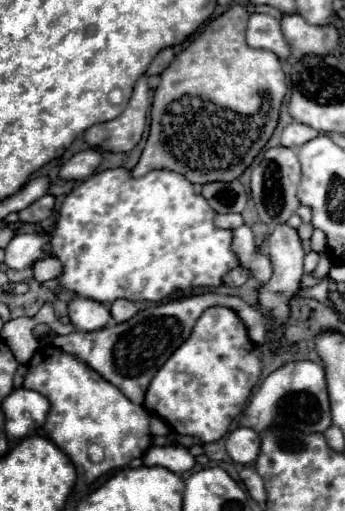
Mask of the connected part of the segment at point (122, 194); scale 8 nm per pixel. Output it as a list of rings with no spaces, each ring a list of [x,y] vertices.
[[[124,167],[96,173],[74,187],[60,207],[52,233],[52,253],[64,263],[60,285],[100,303],[116,299],[160,303],[176,289],[222,285],[224,273],[238,267],[238,259],[230,249],[232,231],[214,227],[214,217],[208,201],[196,195],[192,183],[174,171],[150,171],[138,179],[130,177]]]

